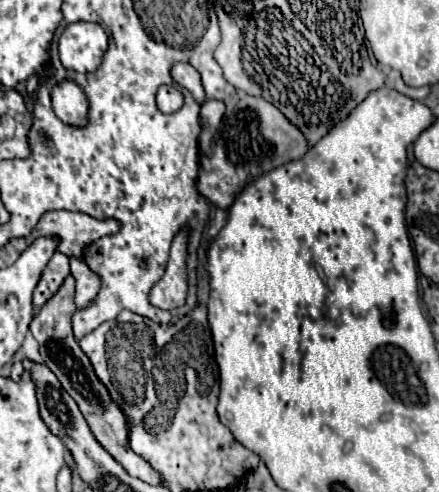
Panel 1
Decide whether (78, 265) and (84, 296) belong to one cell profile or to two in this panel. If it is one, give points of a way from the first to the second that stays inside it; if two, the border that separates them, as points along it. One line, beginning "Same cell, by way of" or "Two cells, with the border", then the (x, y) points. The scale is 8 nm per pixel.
Same cell, by way of (83, 292)

